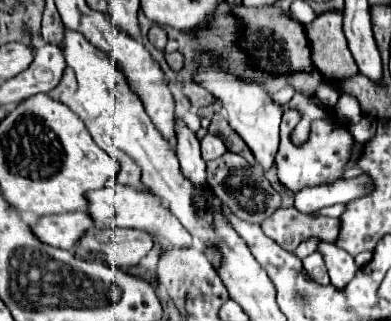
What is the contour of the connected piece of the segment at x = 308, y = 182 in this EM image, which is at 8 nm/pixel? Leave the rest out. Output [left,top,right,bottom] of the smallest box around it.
[276,110,352,192]

